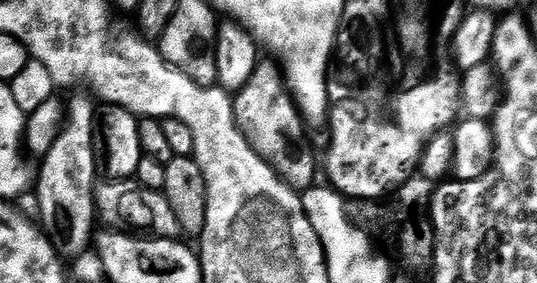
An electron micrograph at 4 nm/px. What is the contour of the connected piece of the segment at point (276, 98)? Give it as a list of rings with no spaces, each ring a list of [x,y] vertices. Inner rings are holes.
[[[261,59],[254,74],[250,74],[250,82],[235,93],[236,125],[254,151],[280,175],[289,188],[303,190],[313,187],[317,183],[316,156],[304,137],[304,118],[288,91],[280,64],[268,60]]]

